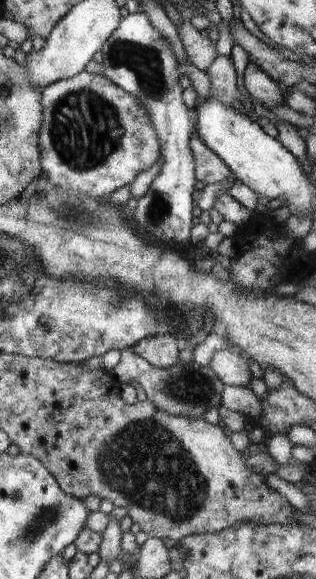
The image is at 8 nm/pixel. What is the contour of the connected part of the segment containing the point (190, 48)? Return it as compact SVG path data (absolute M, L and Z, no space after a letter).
M184 22L178 29L179 37L183 43L184 50L187 51L189 62L199 70L206 72L206 69L218 57L217 45L212 43L203 31L197 30L190 23Z

